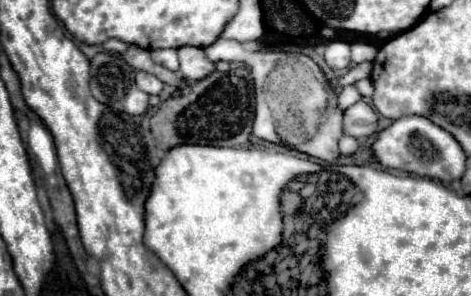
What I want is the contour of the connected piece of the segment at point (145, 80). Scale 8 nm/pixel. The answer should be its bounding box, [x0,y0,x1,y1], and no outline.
[136,71,164,95]

